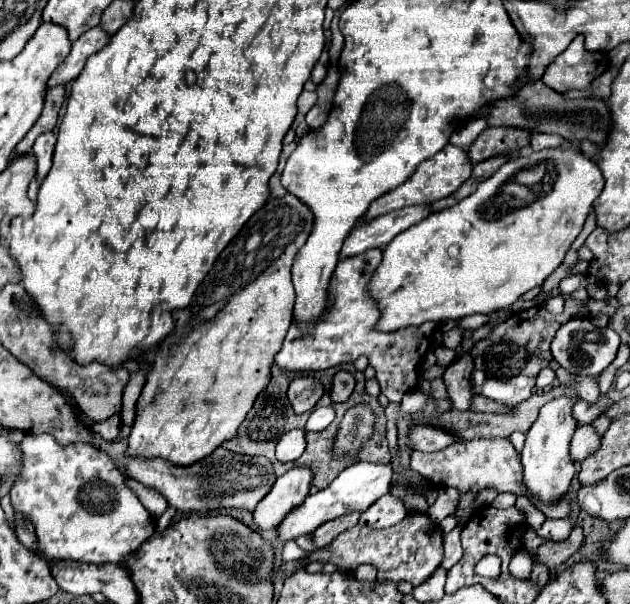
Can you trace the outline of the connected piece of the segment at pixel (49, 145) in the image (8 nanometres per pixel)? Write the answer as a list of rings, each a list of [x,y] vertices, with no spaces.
[[[41,133],[33,145],[33,153],[37,157],[37,175],[39,179],[43,179],[47,175],[47,171],[51,169],[51,157],[53,157],[53,149],[55,149],[55,141],[57,135],[55,133]]]

